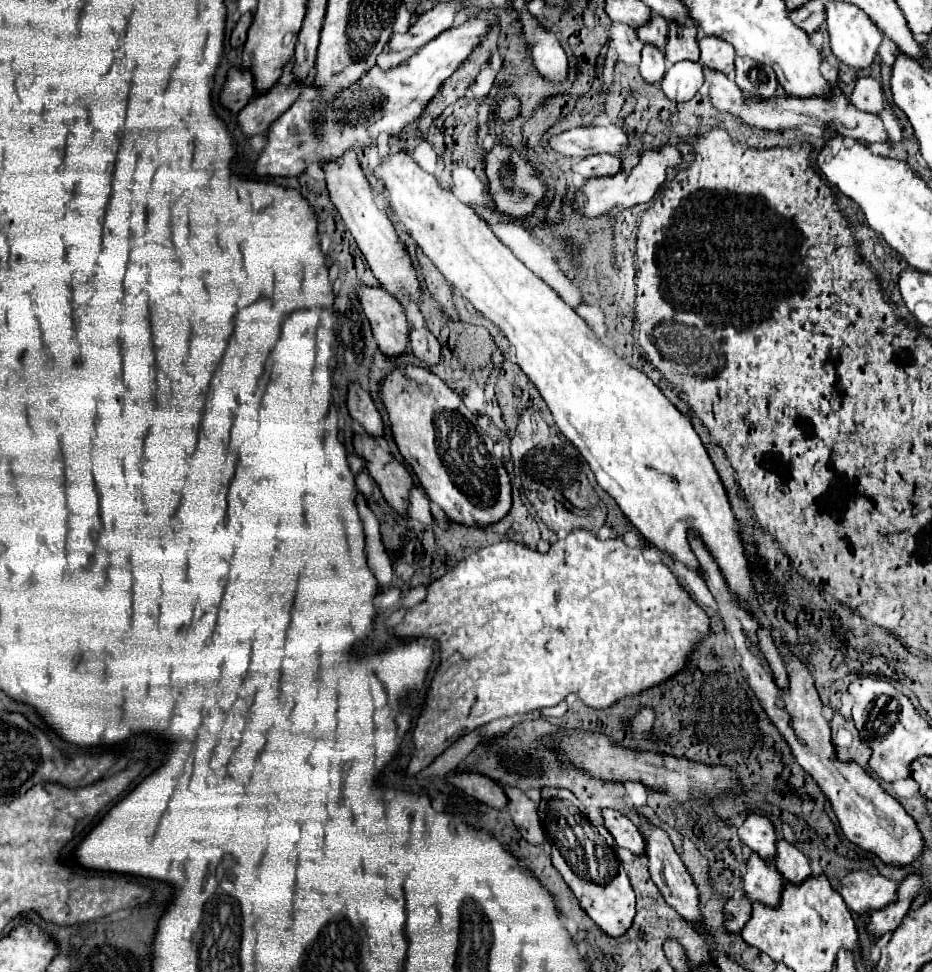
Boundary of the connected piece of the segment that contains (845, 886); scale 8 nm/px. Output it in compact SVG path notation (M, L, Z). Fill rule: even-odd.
M852 870L842 880L840 894L846 906L856 914L872 914L896 898L898 884L882 874Z

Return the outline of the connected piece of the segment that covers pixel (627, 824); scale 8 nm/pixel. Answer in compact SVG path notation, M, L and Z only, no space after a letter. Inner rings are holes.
M604 808L602 818L604 818L604 826L608 828L614 842L620 848L626 848L626 850L630 850L632 854L638 854L638 856L644 854L646 842L642 840L642 834L638 832L638 828L632 824L632 820L628 816L624 816L616 810Z

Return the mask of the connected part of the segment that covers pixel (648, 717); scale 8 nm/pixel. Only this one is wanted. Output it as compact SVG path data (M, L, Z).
M642 708L642 712L630 722L632 722L632 732L648 732L652 730L654 724L654 712L650 708Z

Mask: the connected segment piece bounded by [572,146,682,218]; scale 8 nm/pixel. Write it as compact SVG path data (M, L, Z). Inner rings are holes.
M662 146L658 152L650 150L644 152L640 162L634 168L626 168L610 178L594 178L594 180L586 180L572 198L572 208L586 218L600 218L602 214L612 212L614 208L632 208L636 204L646 204L652 200L652 196L656 194L656 190L660 188L660 184L666 180L666 170L674 168L682 162L680 152L674 146Z

